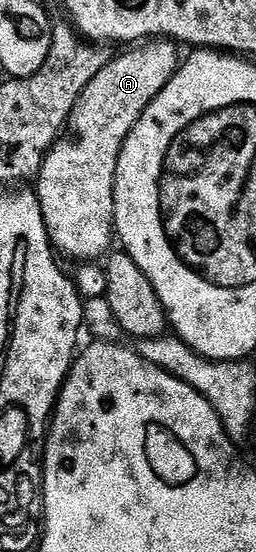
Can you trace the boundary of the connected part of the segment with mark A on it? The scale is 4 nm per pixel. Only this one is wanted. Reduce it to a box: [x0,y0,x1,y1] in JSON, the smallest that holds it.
[37,40,181,264]

